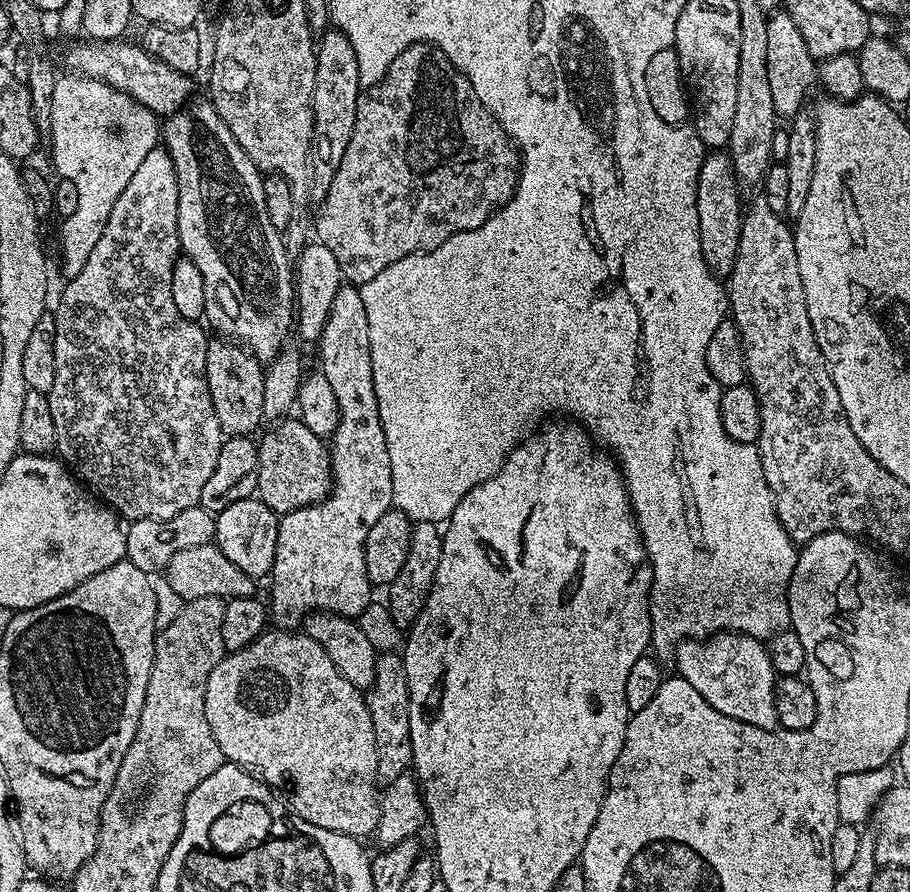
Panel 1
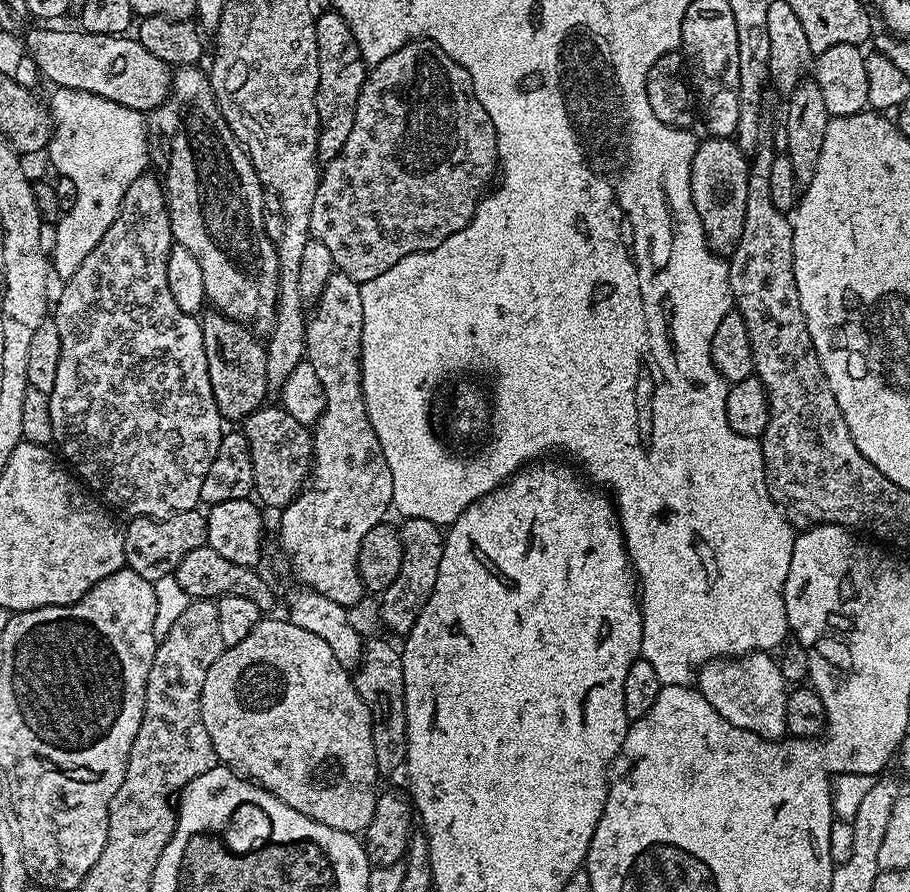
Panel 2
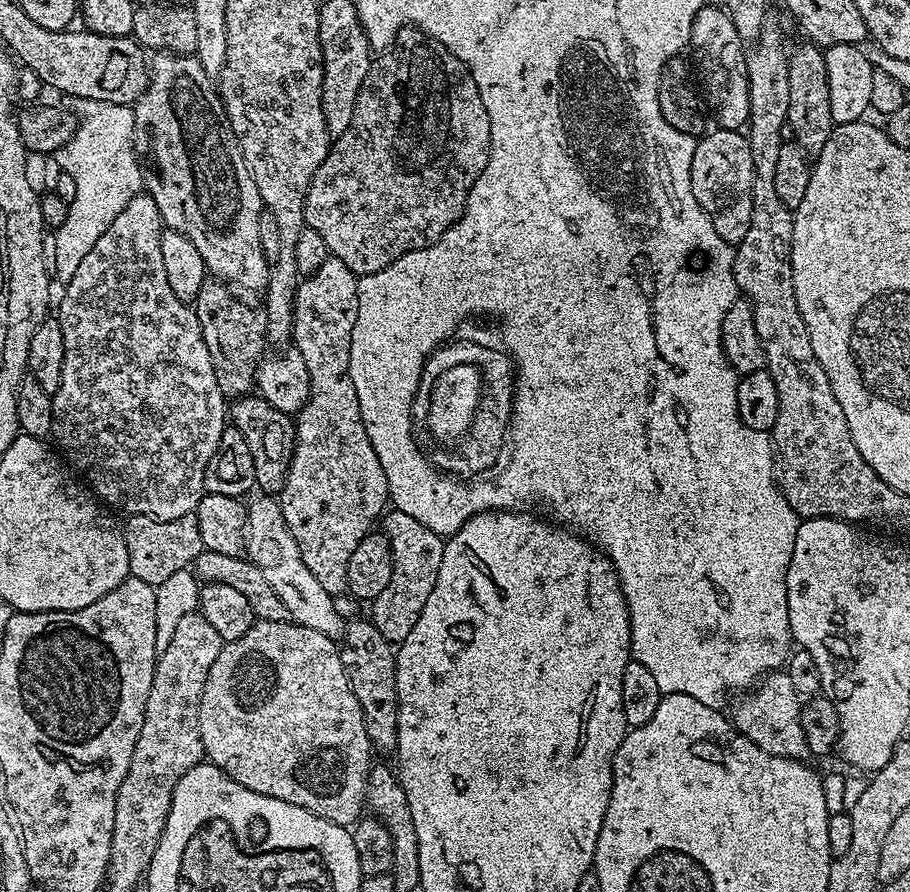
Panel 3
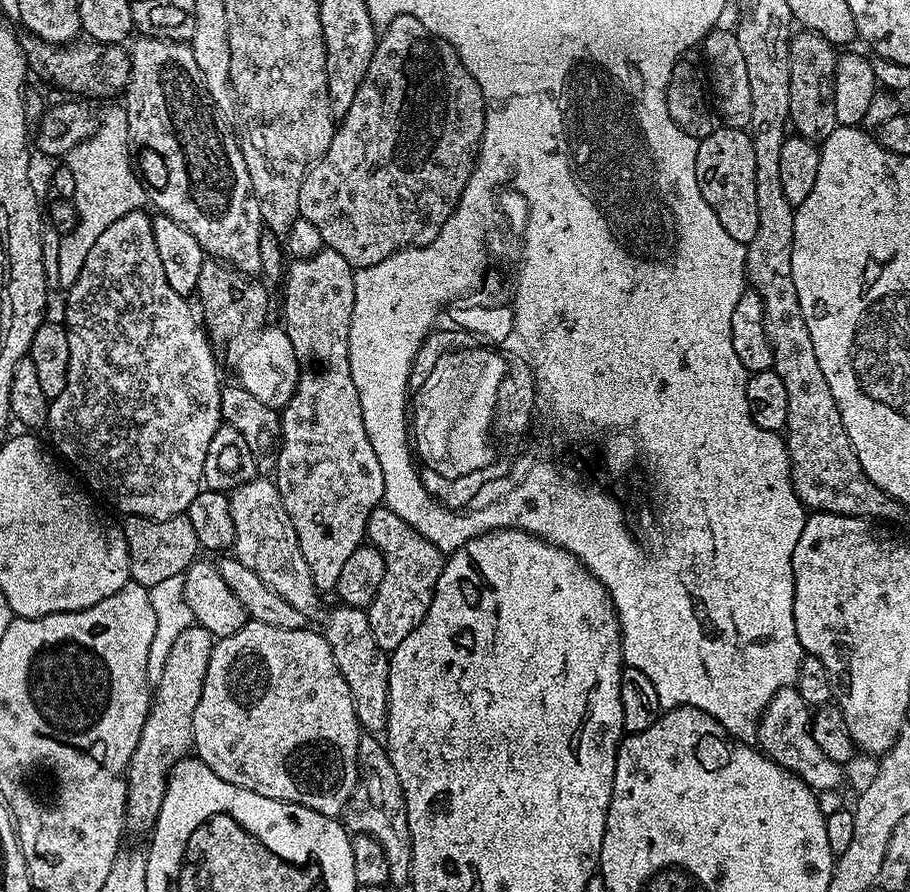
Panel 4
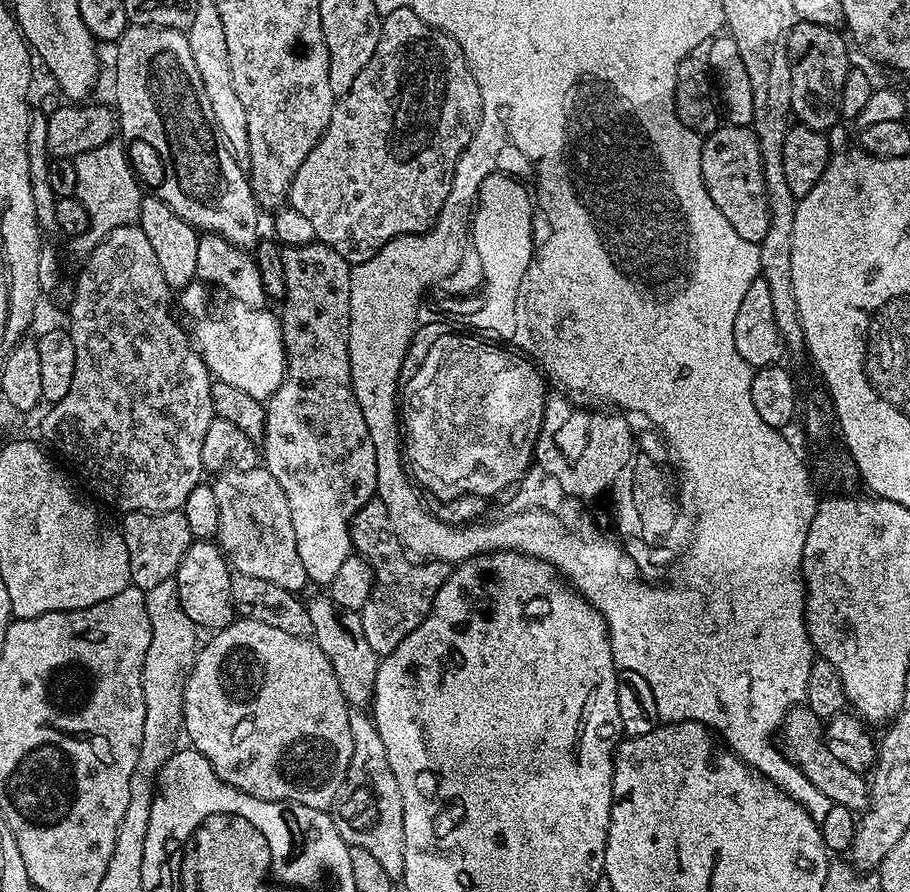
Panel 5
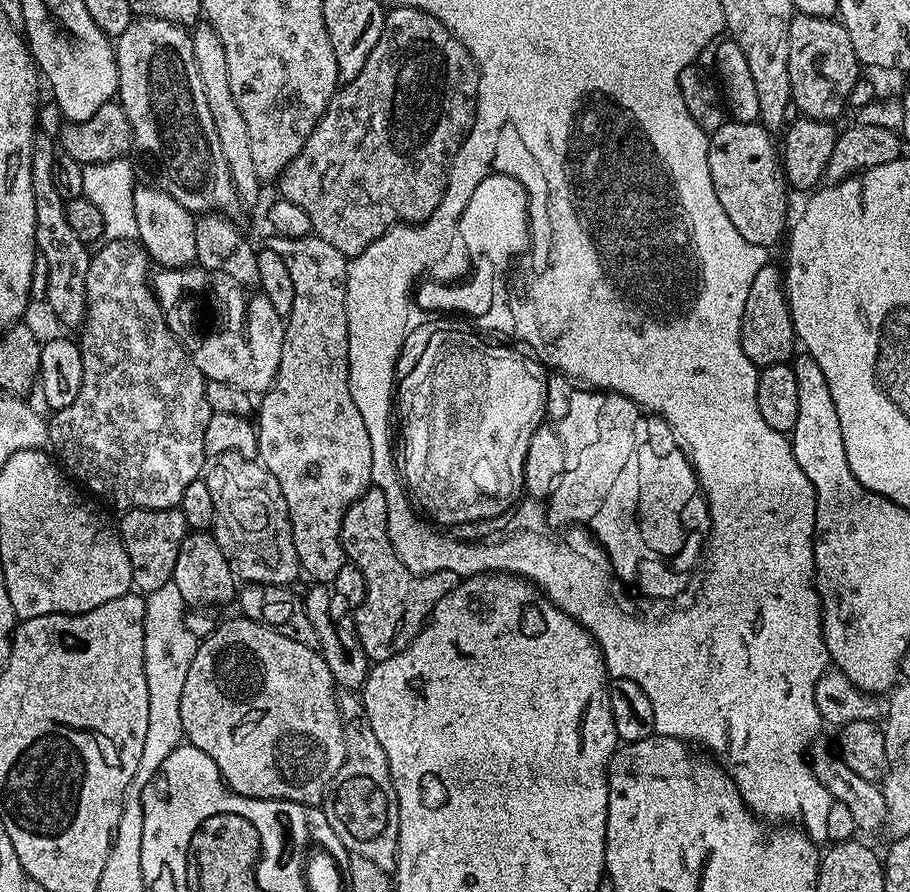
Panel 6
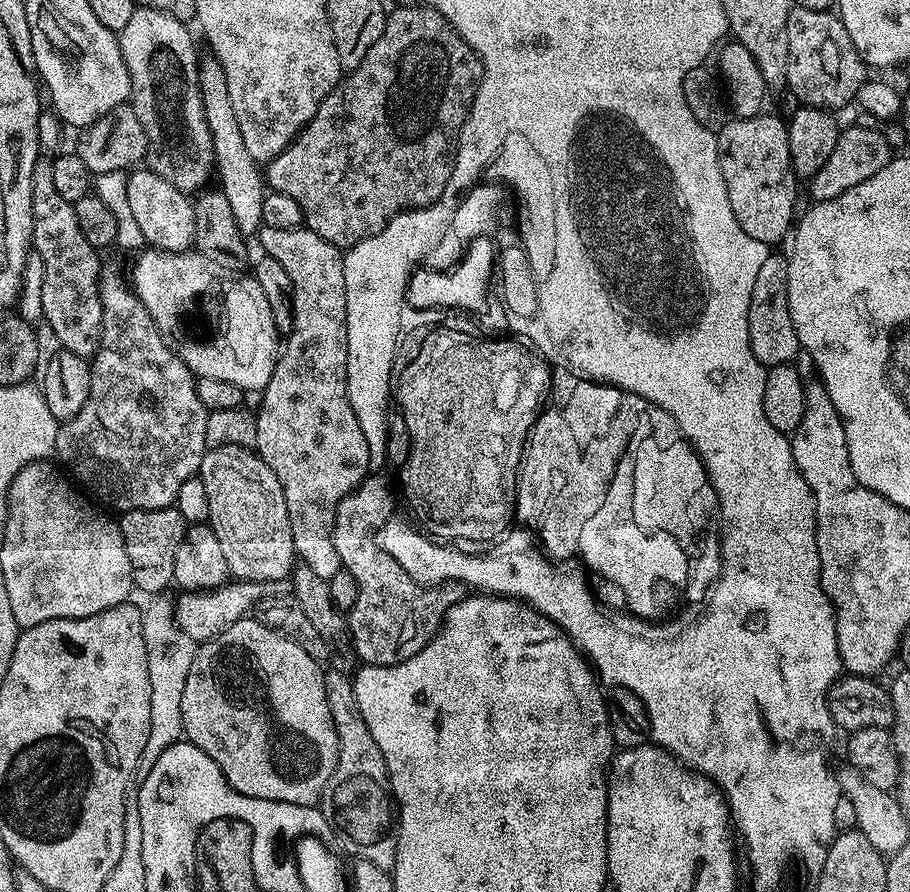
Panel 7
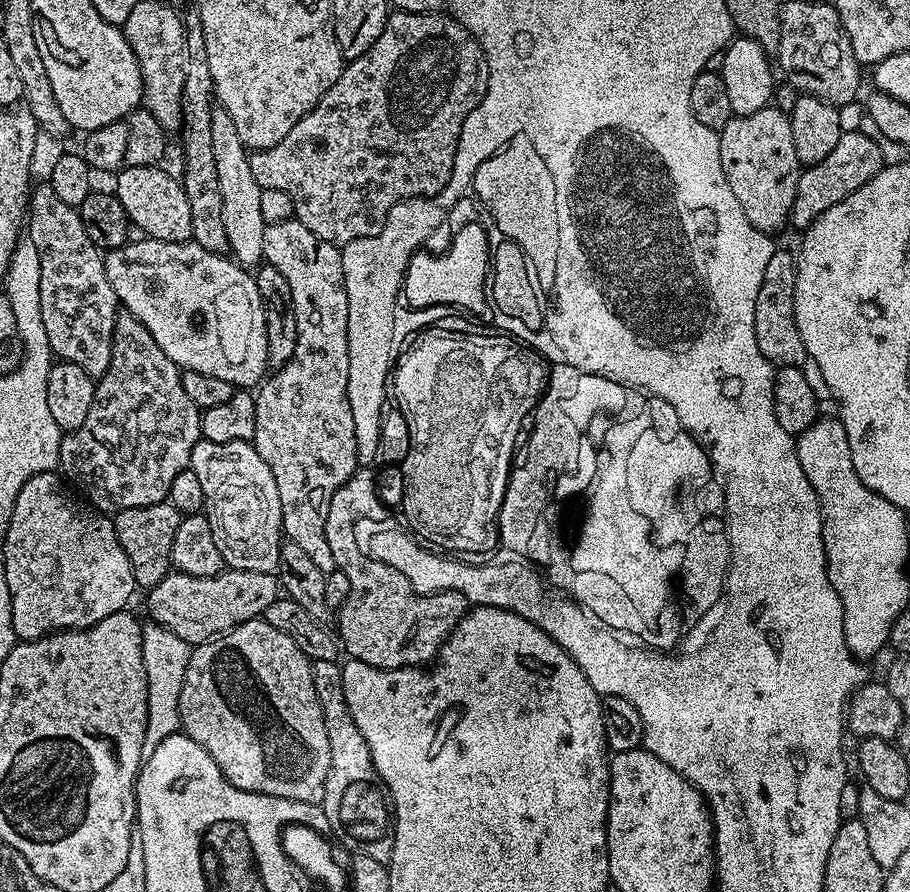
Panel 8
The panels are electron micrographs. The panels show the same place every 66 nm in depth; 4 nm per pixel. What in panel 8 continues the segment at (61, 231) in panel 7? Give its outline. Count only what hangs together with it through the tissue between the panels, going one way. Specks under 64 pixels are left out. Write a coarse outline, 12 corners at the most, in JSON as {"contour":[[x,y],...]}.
{"contour":[[48,182],[26,236],[53,357],[110,366],[118,301],[105,253]]}

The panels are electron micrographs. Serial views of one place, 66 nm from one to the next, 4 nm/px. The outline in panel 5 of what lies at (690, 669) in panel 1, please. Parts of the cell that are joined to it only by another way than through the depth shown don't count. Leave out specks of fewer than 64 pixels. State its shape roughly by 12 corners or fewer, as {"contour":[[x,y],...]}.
{"contour":[[793,708],[778,740],[833,804],[867,809],[869,781],[830,754],[824,724]]}

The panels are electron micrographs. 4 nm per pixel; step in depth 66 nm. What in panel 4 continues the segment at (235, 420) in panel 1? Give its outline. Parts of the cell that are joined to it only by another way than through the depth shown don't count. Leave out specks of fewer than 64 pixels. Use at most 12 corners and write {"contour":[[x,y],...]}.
{"contour":[[205,259],[195,295],[219,341],[259,329],[268,292],[223,260]]}

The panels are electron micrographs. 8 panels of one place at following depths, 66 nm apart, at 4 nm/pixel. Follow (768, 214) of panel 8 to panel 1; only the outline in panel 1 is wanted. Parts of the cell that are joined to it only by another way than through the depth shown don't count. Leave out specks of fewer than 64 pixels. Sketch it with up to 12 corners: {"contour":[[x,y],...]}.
{"contour":[[709,151],[696,179],[706,266],[732,273],[745,218],[731,156]]}

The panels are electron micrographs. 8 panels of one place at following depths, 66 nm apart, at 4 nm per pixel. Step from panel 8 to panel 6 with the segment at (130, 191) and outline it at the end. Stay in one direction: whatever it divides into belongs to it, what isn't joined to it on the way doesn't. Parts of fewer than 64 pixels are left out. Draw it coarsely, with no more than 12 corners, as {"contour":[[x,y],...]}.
{"contour":[[137,186],[136,240],[160,268],[195,261],[196,216]]}

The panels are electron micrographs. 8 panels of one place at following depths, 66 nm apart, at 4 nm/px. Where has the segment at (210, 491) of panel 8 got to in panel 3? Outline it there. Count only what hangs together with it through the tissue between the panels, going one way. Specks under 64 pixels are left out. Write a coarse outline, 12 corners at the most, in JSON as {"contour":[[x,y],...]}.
{"contour":[[279,499],[247,505],[247,559],[291,623],[343,637],[346,621],[302,562]]}

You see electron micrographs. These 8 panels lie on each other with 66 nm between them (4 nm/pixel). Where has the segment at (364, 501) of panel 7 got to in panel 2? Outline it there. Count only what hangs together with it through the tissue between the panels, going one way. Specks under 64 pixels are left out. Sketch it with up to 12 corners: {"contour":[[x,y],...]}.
{"contour":[[441,525],[398,528],[402,570],[379,597],[381,625],[408,633],[434,590]]}

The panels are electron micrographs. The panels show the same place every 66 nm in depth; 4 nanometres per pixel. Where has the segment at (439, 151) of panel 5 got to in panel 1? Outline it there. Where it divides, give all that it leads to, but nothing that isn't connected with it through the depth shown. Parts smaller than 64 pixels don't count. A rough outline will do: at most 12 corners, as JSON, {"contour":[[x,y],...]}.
{"contour":[[412,44],[358,98],[315,239],[359,286],[481,228],[520,153]]}

